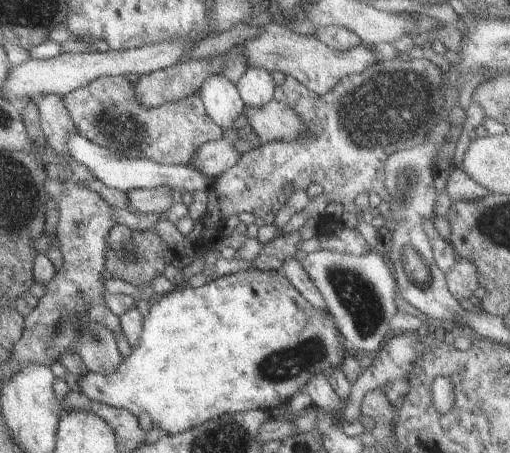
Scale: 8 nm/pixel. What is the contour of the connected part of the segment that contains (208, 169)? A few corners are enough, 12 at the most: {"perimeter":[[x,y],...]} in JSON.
{"perimeter":[[233,141],[206,142],[188,164],[213,180],[239,160]]}

